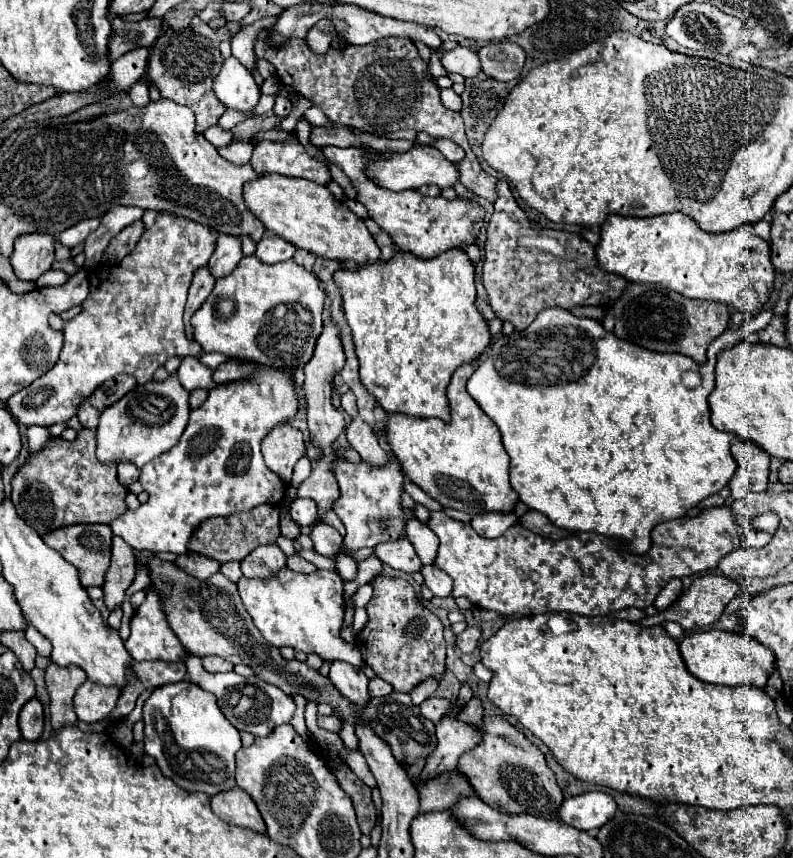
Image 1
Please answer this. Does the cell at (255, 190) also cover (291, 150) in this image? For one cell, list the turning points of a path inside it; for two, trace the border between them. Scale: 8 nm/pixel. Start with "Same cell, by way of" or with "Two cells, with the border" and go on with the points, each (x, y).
Two cells, with the border (259, 176), (264, 173), (275, 173), (286, 177), (304, 178), (305, 180), (313, 181), (318, 185), (326, 186)

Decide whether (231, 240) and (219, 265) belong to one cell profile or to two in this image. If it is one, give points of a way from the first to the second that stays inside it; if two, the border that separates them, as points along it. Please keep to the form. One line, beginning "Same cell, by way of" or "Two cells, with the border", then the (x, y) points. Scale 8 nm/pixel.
Same cell, by way of (231, 259)

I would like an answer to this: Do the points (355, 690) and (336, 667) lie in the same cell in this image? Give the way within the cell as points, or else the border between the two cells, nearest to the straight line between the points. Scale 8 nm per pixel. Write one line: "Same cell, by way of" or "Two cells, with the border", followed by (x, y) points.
Same cell, by way of (349, 692)

